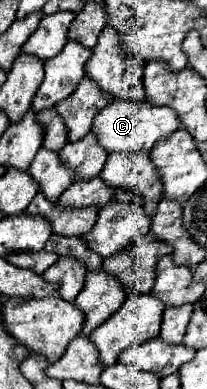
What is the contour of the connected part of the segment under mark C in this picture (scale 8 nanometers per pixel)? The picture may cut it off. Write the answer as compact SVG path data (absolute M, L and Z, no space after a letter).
M112 101L108 107L104 107L92 123L92 131L98 137L98 143L104 147L106 153L132 153L132 151L150 151L160 139L170 137L174 131L178 131L180 121L176 113L168 107L154 107L148 101L128 103L128 101Z

